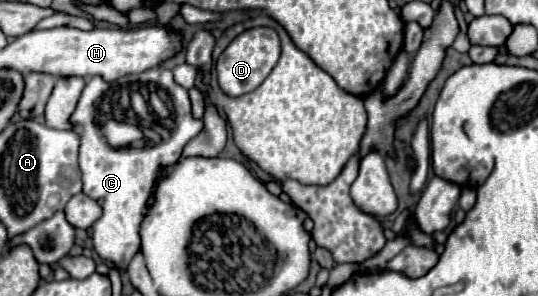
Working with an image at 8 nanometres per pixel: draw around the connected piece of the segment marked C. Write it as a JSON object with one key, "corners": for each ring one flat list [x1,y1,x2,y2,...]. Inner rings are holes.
{"corners":[[163,67,149,69,145,73,133,75,133,81,157,83,157,85,165,87,165,91,169,93,171,103,173,103,173,113,175,113,175,127,167,141,153,145,153,147,143,147,143,149,135,149,135,147,113,149,107,143,107,139,103,137,103,133,95,121,97,101,103,97,103,93,107,93,113,87,99,75,95,75,87,81,77,107,75,107,73,115,69,117,69,123,75,125,81,133,79,167,83,171,83,193,87,193,91,199,97,199,103,207,103,215,91,225,91,231,93,231,91,241,93,241,93,247,99,253,99,257,117,269,127,269,129,261,139,251,139,245,141,245,139,221,143,217,143,207,149,199,149,191,151,191,155,173,159,173,159,169,163,169,163,165,173,165,181,157,183,147,203,131,203,121,195,119,191,115,191,103,189,103,187,89,175,83,173,73,169,69,163,69]]}

